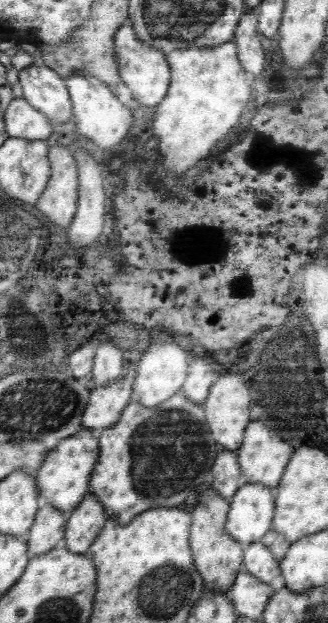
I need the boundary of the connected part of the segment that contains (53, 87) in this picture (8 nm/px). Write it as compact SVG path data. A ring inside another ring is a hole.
M40 62L18 71L23 96L31 107L41 111L47 119L59 126L73 117L72 101L65 80L56 71Z

